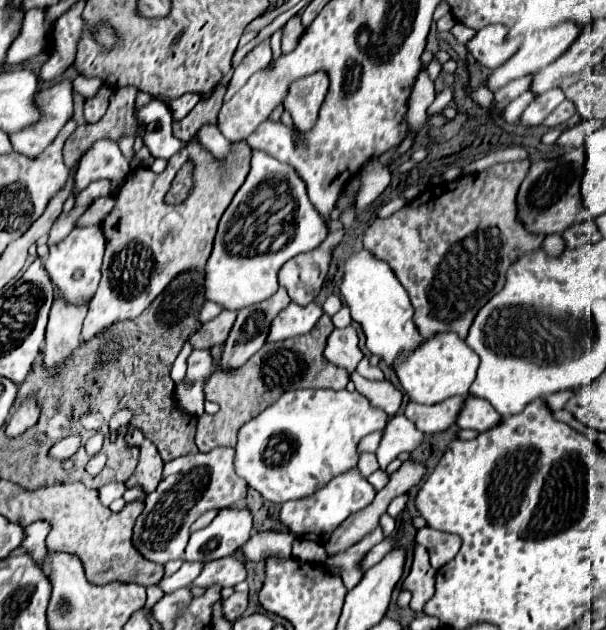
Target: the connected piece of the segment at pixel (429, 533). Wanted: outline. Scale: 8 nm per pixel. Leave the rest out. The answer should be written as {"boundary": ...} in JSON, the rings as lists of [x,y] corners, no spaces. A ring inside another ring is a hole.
{"boundary":[[[430,526],[418,530],[416,542],[428,550],[430,564],[436,570],[442,568],[446,562],[450,562],[460,550],[460,538],[456,534],[438,532],[438,530],[430,528]]]}

